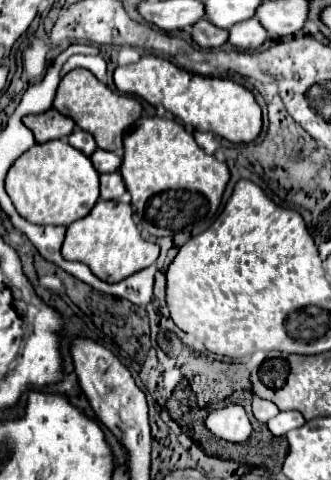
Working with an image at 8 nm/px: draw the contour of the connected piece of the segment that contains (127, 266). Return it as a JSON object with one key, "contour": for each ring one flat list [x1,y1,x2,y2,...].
{"contour":[[98,201,84,219,78,219,68,227,62,245,64,259,86,263,90,271,106,283,122,281,134,275,136,271,150,267,158,259,158,251,160,251,158,245,148,243,140,237,132,221,130,205,120,201]]}

